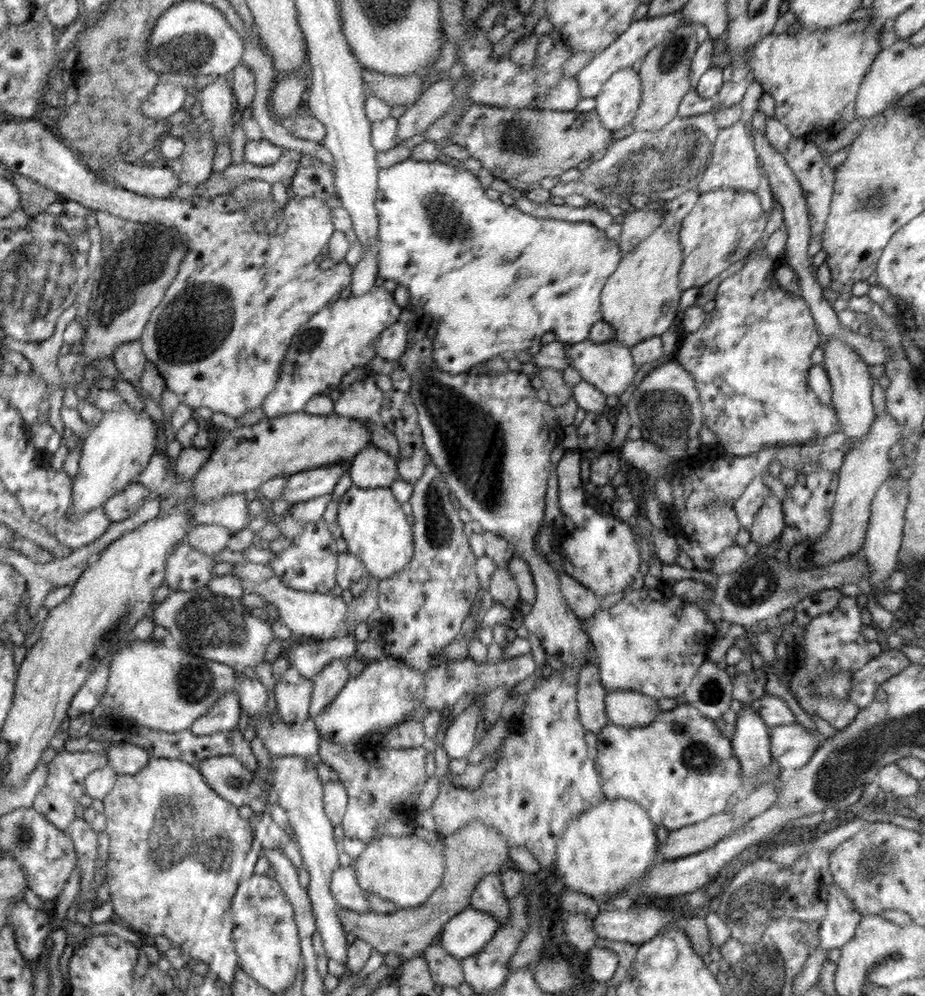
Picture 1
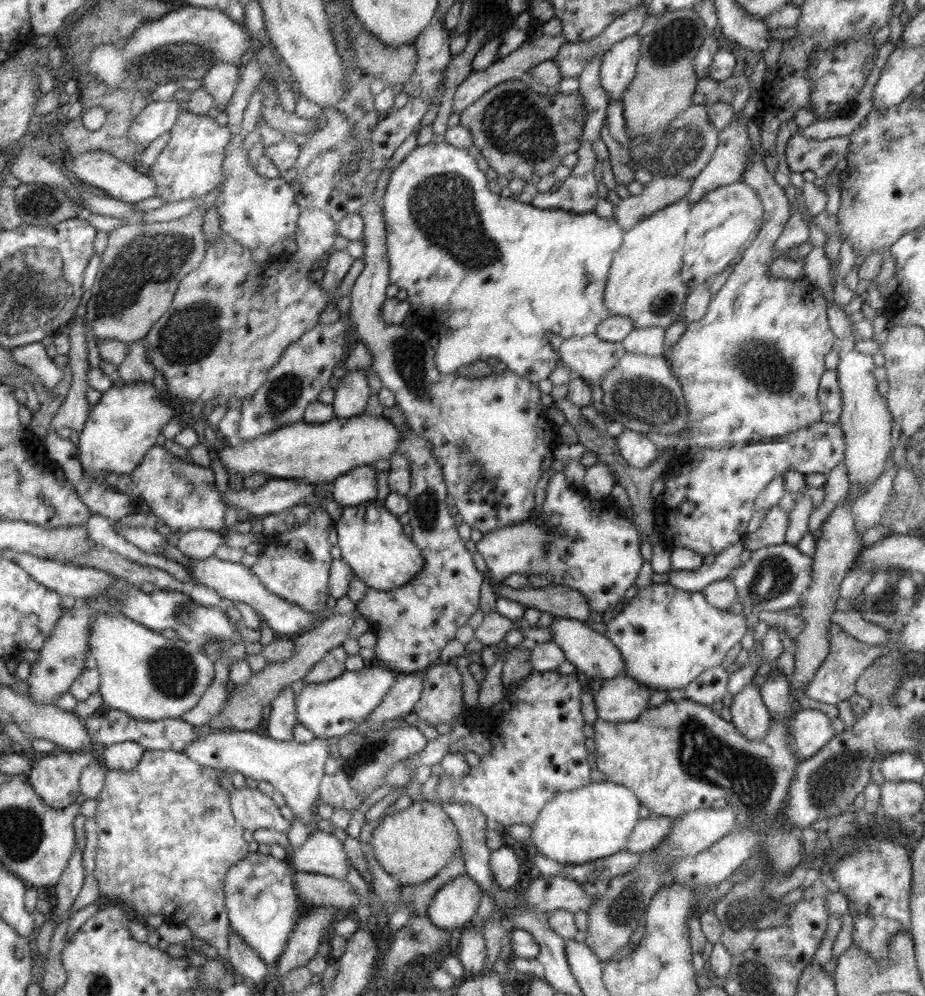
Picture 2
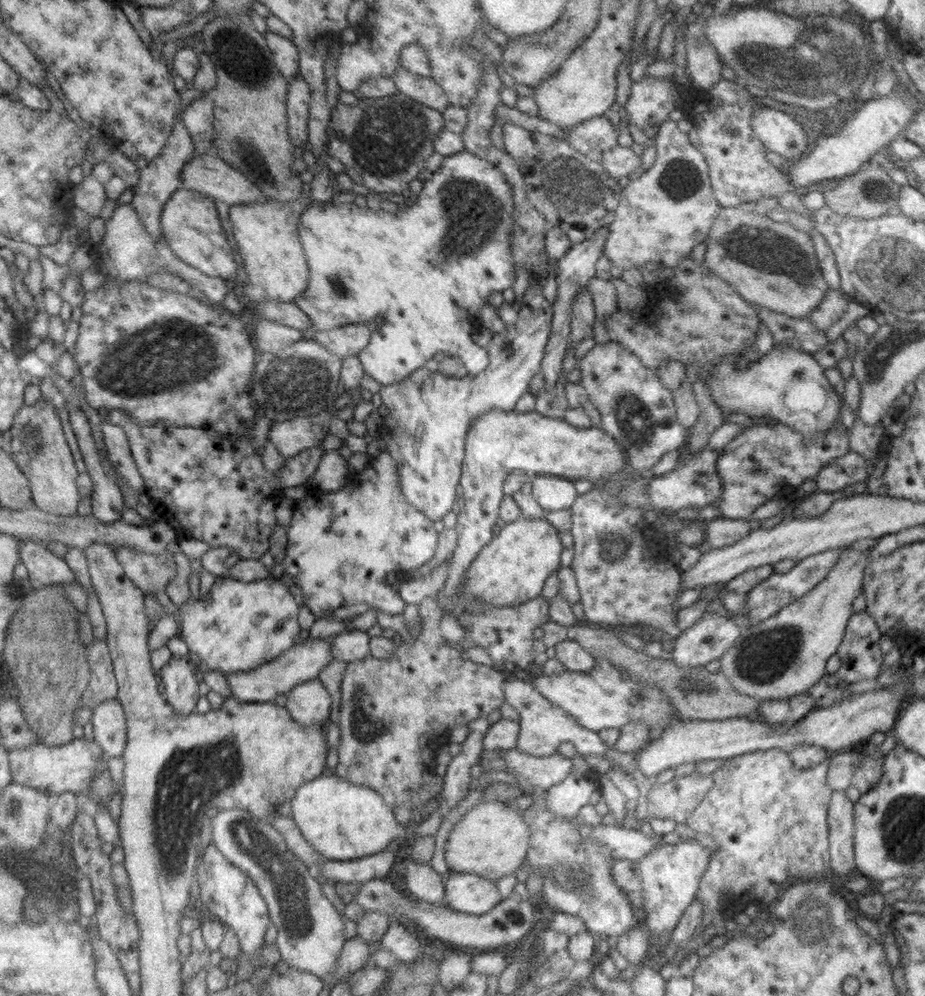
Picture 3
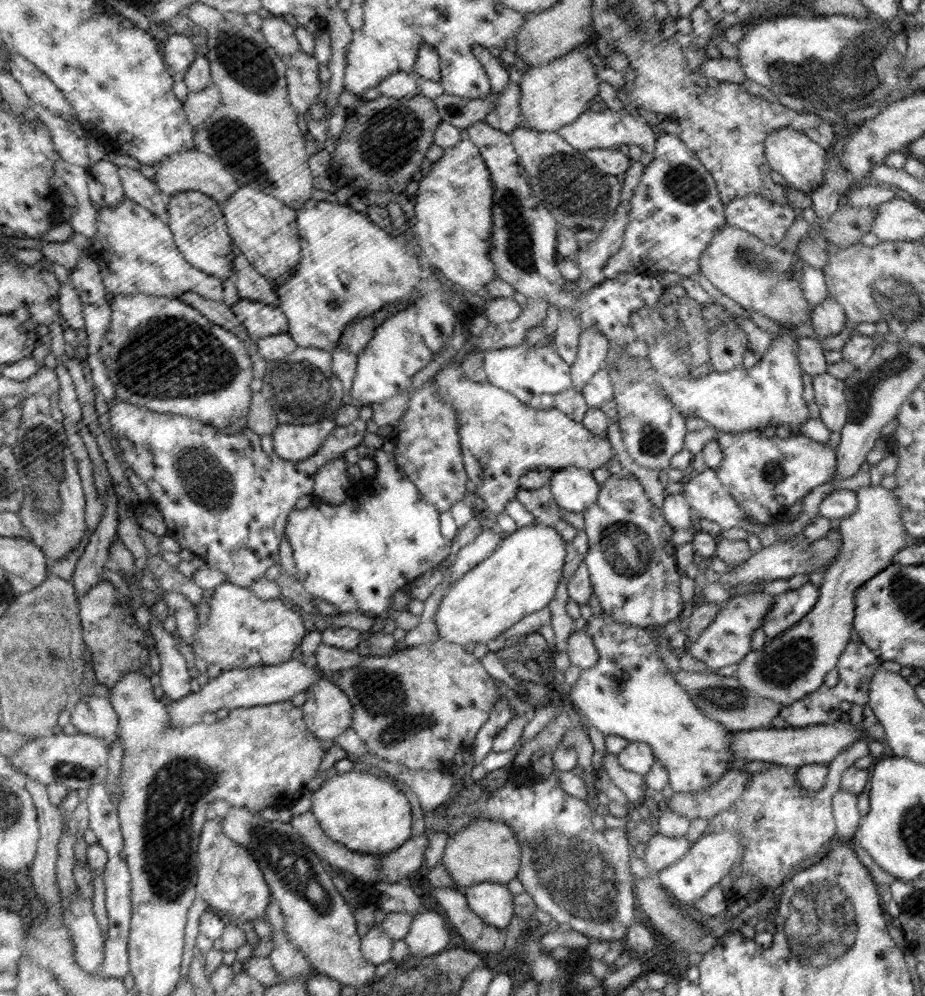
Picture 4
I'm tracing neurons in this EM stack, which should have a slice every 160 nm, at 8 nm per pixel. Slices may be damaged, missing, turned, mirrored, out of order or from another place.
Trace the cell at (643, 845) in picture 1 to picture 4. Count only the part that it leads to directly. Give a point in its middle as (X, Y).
(360, 812)

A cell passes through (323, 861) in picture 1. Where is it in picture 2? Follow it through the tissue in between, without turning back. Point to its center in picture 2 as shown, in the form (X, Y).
(294, 768)

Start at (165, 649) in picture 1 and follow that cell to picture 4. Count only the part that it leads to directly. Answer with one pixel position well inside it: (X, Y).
(788, 669)

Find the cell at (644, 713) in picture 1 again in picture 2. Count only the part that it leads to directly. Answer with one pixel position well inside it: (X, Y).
(621, 700)

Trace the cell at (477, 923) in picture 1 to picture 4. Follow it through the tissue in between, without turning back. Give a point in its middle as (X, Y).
(492, 902)

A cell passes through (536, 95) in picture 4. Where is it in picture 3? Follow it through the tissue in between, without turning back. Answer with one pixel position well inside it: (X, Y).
(583, 87)

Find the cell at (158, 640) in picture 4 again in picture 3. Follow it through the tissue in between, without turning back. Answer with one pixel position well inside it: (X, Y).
(179, 682)

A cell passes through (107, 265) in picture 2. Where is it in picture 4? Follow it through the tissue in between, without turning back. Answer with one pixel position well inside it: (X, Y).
(760, 277)

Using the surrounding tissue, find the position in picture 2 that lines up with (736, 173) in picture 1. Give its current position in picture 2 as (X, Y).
(739, 164)

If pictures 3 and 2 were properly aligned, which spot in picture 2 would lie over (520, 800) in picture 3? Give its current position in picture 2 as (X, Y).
(395, 807)

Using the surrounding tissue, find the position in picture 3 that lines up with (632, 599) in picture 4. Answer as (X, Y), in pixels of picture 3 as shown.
(619, 599)

